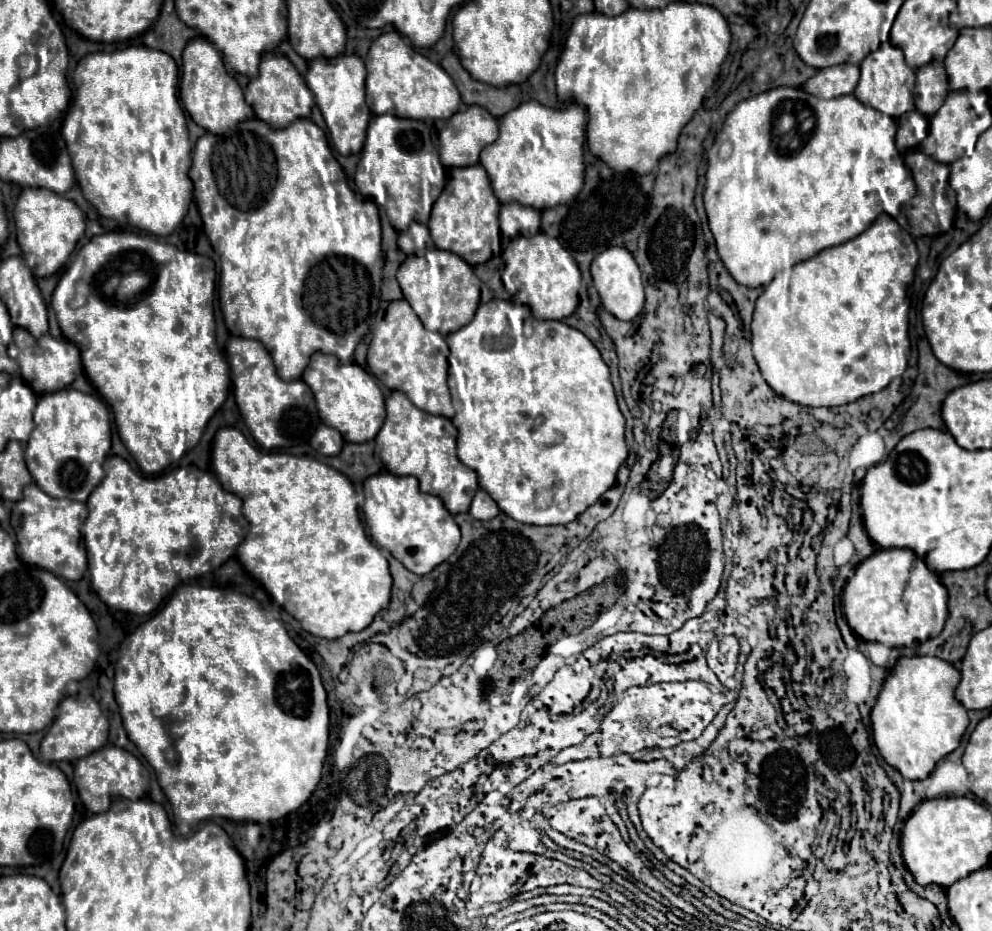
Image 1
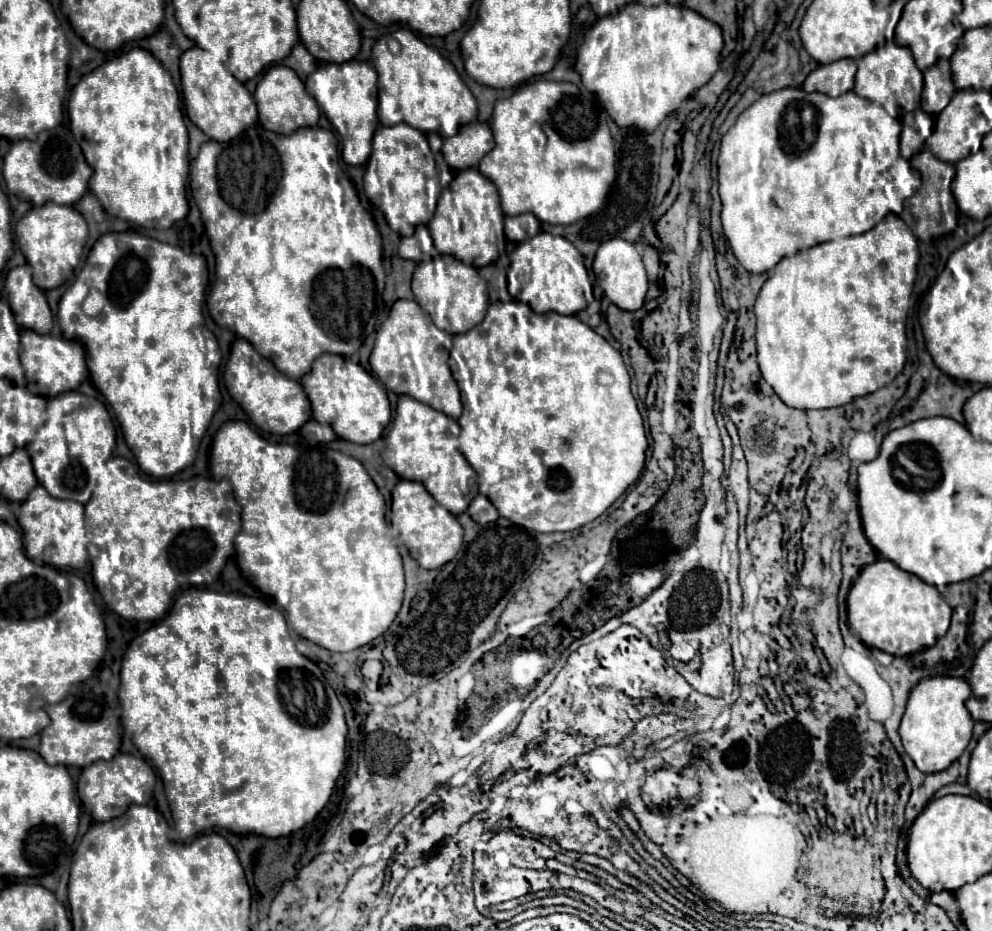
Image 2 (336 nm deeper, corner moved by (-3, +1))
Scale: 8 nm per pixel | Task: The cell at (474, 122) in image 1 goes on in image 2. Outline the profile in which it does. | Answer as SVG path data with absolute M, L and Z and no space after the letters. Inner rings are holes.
M470 122L460 128L456 136L444 138L442 154L450 168L464 170L476 164L494 148L492 130L486 122Z

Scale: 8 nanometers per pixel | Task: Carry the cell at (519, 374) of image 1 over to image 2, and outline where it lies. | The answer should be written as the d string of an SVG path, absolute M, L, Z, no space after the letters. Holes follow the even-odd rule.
M518 300L510 302L494 302L488 308L486 318L482 324L472 328L466 334L456 334L453 337L453 347L450 351L448 365L453 378L456 380L461 400L463 412L458 420L461 432L458 436L458 448L470 462L470 466L478 474L478 486L480 494L488 496L492 504L496 504L496 510L500 516L508 518L512 524L518 524L530 532L570 532L576 530L598 516L602 516L608 506L618 500L630 484L638 480L638 476L644 470L644 460L646 460L646 432L644 432L644 422L638 412L636 400L630 390L630 376L624 366L624 360L618 350L614 350L600 334L596 334L590 326L580 322L576 316L562 316L562 314L536 314L528 304L522 304Z

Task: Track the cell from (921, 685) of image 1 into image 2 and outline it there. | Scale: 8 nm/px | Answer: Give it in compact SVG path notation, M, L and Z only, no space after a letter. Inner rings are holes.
M934 676L928 680L920 680L920 684L916 684L916 688L910 692L906 712L900 724L900 738L906 754L914 760L920 772L942 772L966 750L974 726L974 720L966 710L968 698L968 682L950 676Z

